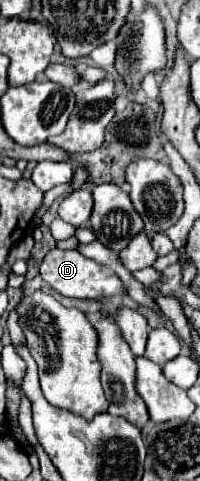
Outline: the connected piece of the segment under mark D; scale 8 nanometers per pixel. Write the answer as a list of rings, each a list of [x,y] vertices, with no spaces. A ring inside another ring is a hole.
[[[53,248],[45,254],[41,262],[41,278],[59,294],[69,296],[69,298],[109,298],[109,296],[125,296],[125,286],[119,280],[119,276],[107,268],[97,264],[91,258],[85,258],[79,250],[59,250]]]

